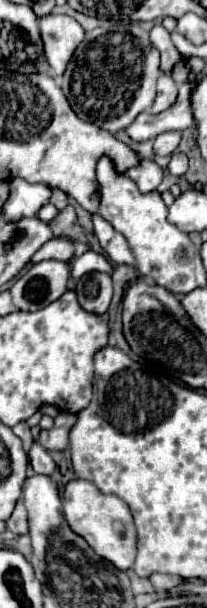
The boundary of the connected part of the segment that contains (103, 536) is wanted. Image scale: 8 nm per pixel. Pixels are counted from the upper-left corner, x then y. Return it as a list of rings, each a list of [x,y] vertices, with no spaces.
[[[73,479],[65,487],[65,517],[73,533],[81,535],[89,547],[101,555],[103,559],[111,561],[117,569],[129,569],[135,561],[135,525],[131,511],[123,499],[117,495],[105,495],[101,493],[91,481],[85,479]]]

